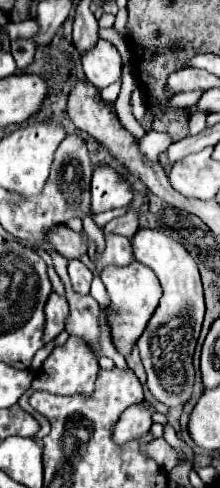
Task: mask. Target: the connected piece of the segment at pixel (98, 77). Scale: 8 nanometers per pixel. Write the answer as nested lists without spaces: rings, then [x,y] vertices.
[[[99,40],[91,50],[81,52],[83,72],[97,88],[105,88],[121,78],[121,56],[111,42]]]

